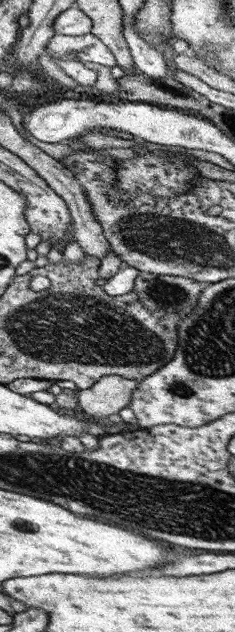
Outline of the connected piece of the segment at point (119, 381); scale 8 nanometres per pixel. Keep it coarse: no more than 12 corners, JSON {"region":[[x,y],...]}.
{"region":[[104,375],[74,392],[77,407],[104,419],[130,404],[138,379]]}

